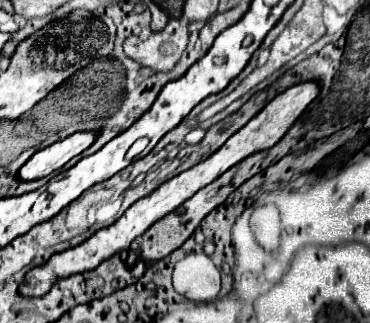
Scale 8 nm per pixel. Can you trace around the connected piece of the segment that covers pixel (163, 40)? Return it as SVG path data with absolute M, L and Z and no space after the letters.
M172 18L164 30L154 32L144 40L140 36L128 36L124 40L124 52L140 66L166 72L176 66L186 44L188 24L178 18Z

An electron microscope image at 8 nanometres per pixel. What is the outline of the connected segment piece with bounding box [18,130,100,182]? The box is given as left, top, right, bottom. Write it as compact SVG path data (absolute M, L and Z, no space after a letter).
M86 130L86 132L76 132L66 136L64 140L58 140L50 144L48 148L38 150L18 172L18 178L24 182L40 180L56 170L60 170L66 162L70 162L74 156L80 156L84 150L88 150L94 140L98 138L98 130Z

